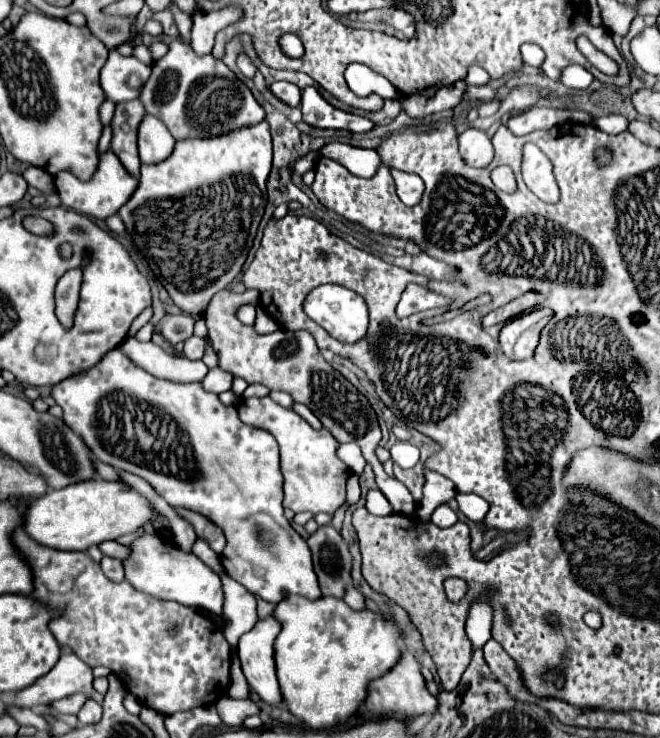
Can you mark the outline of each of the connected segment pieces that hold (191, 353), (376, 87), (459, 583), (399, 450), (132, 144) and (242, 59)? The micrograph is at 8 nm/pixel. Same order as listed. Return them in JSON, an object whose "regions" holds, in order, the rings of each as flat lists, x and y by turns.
{"regions":[[[190,337,184,341,184,351,182,351,188,359,202,359,204,355,204,339,200,337]],[[350,63,344,77,346,77,348,87,360,97,366,97,370,93,378,93,382,99,396,99,398,97,398,89,388,79,374,73,366,65]],[[450,577,448,581,444,581,444,587,446,587,448,599,452,599,452,601,460,601,460,597,464,597,468,591,468,583,464,579,458,579,458,577,456,579]],[[398,441,390,449,390,453,392,453,394,463,398,463,402,469,412,469,418,463,418,459,420,459,420,451,414,445,406,443,406,441]],[[138,99,128,101,128,103,118,103,114,119,110,123,112,127,110,149,120,157,124,169,128,169,132,177,138,177,140,173,140,157,136,149,136,129,138,129,142,115,144,115,144,107]],[[240,54,236,60,236,63,244,76,252,78,255,75,257,69,246,54]]]}

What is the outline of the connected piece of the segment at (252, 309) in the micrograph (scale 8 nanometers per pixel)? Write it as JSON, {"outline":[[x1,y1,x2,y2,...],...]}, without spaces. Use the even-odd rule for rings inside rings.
{"outline":[[250,303,250,305,242,305,242,307,238,307,236,317,238,317,244,325,254,325,254,317,256,317,256,303]]}

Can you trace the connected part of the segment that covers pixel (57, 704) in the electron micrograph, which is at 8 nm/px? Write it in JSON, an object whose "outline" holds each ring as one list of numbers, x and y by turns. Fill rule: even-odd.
{"outline":[[72,695,72,697,64,697,64,699,58,699,54,701,50,707,56,711,56,713,62,713,62,715,76,715,80,711,80,707,84,705,88,697,84,695]]}

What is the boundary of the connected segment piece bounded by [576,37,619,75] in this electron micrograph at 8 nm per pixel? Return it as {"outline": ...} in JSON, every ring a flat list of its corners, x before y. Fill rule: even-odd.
{"outline":[[578,38,576,44,579,51,598,70,607,75,616,75,618,73,617,63,601,51,598,51,587,38]]}

